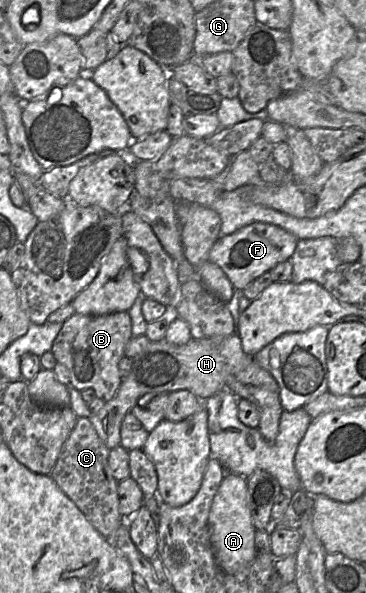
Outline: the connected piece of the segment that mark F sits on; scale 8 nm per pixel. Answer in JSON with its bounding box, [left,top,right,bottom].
[209,222,298,291]

